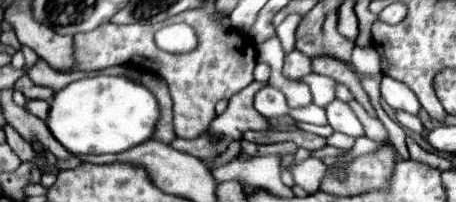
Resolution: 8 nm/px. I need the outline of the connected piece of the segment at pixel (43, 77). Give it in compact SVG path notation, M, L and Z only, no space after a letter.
M39 59L33 67L29 67L27 75L29 75L29 79L31 79L35 85L45 85L45 87L51 87L53 91L59 91L61 87L69 85L71 81L77 81L77 79L85 77L85 73L83 73L83 71L59 73L59 71L51 69L43 59Z

